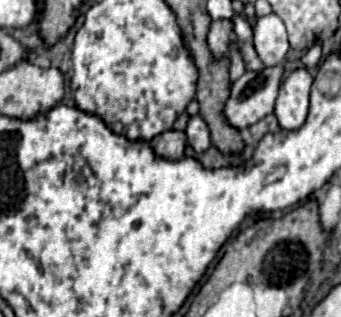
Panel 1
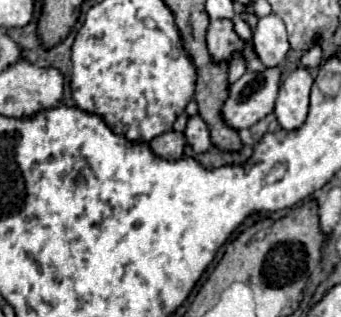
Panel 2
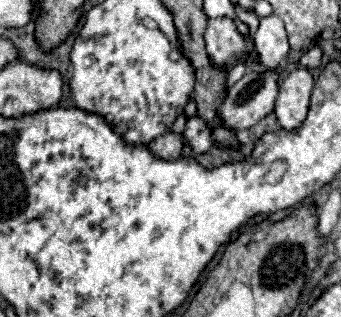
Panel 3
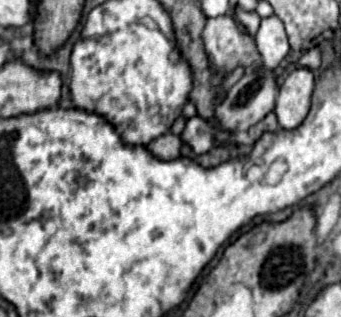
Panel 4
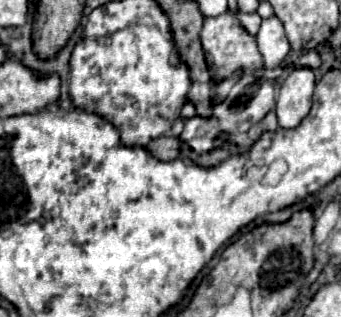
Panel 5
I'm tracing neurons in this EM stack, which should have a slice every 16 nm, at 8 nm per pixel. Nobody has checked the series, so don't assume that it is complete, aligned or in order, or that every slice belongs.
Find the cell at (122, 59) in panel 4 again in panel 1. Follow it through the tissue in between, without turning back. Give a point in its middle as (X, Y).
(130, 67)

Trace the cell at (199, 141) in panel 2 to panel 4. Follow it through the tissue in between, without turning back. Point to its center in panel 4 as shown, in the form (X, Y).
(199, 133)

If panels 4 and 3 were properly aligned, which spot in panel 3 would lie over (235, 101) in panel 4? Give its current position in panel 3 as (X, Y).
(235, 101)

